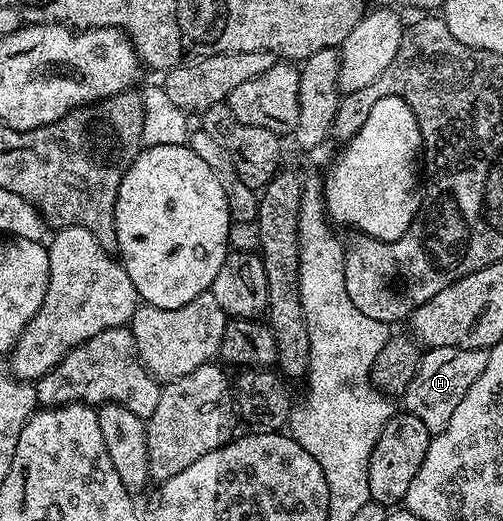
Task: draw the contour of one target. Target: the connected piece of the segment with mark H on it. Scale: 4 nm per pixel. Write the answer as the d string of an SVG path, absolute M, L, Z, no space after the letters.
M448 346L428 349L419 359L417 376L413 376L407 393L402 395L401 402L407 405L404 406L406 413L417 416L417 420L421 420L421 424L425 424L425 428L433 436L445 432L445 427L449 425L449 419L452 418L457 404L461 404L465 392L469 392L469 388L473 388L473 380L477 380L477 376L481 376L481 372L485 372L486 363L487 350L466 350L465 348L449 348Z

